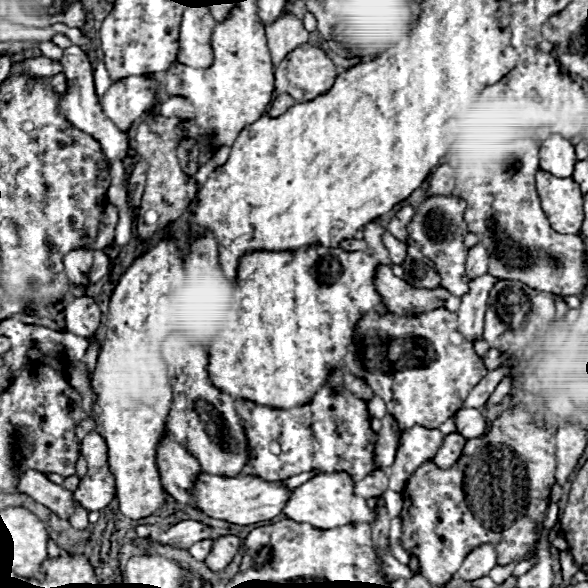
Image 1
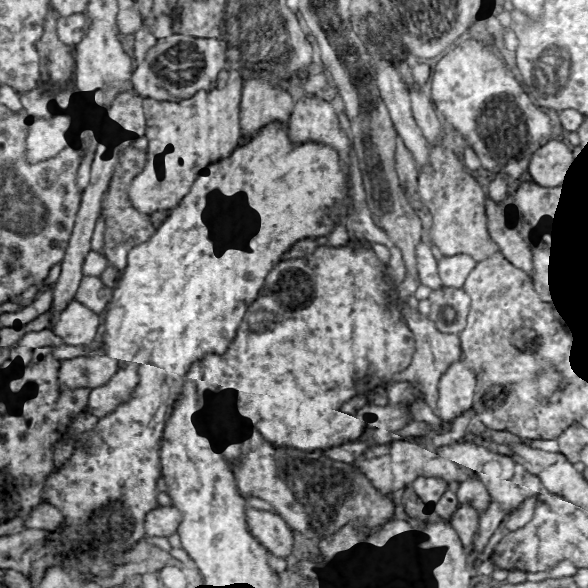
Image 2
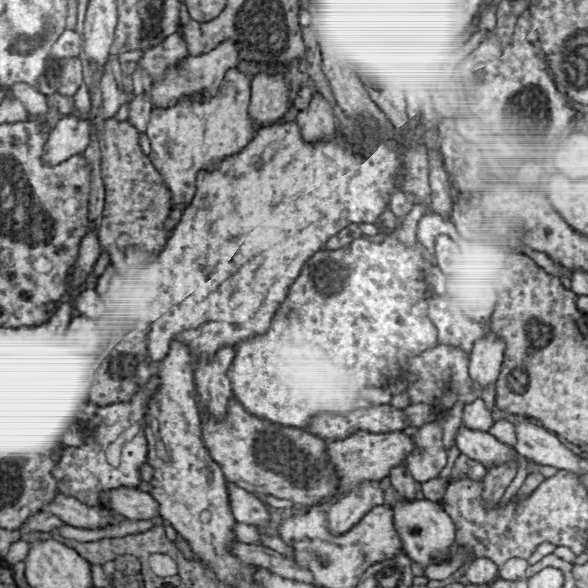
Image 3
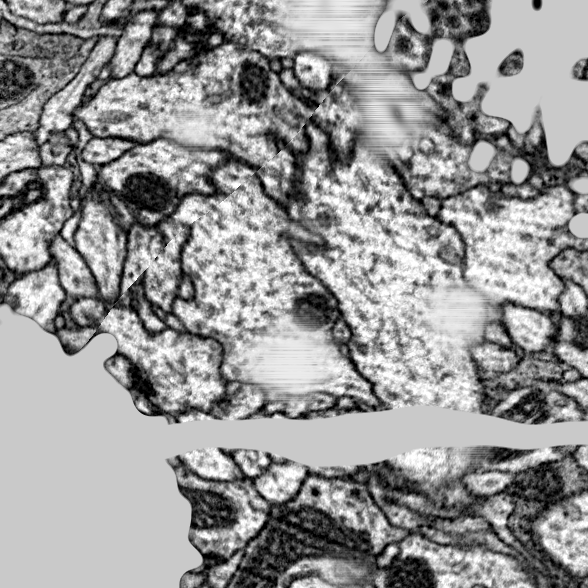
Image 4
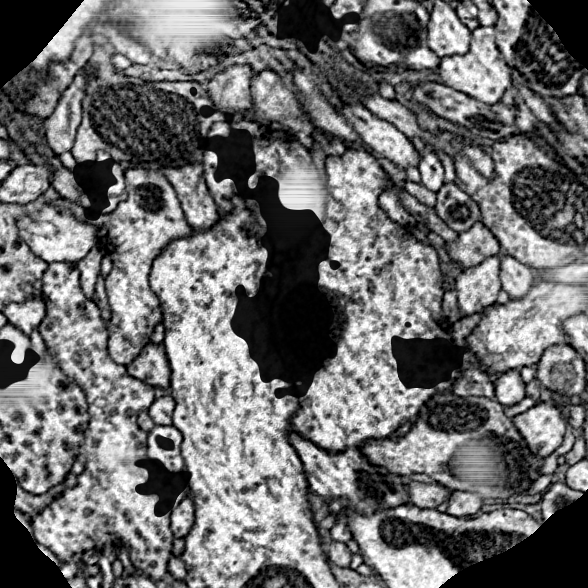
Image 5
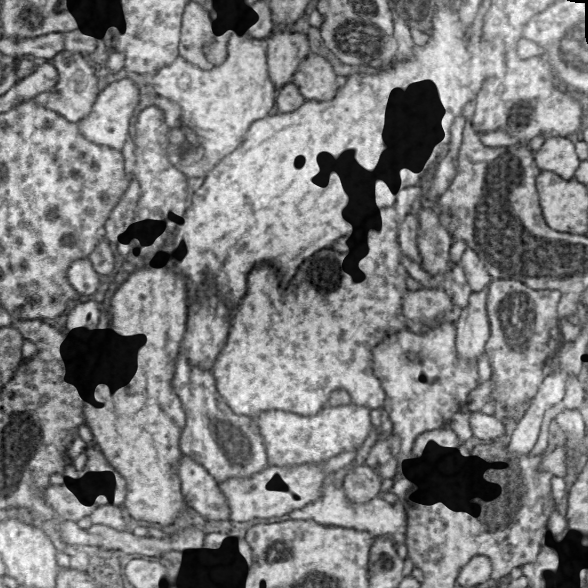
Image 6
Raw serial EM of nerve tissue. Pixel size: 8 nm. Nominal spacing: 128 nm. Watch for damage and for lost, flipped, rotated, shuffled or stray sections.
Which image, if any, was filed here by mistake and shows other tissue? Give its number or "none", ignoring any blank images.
none

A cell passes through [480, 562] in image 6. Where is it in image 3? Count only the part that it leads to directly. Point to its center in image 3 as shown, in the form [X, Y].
[483, 570]

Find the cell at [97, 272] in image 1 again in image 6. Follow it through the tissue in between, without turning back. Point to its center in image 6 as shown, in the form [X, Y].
[103, 258]

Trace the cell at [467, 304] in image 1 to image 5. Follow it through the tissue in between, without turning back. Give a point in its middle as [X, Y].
[518, 280]

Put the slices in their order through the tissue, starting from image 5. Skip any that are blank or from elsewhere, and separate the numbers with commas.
5, 2, 3, 4, 6, 1

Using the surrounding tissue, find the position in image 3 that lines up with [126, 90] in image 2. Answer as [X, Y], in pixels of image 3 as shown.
[132, 105]

